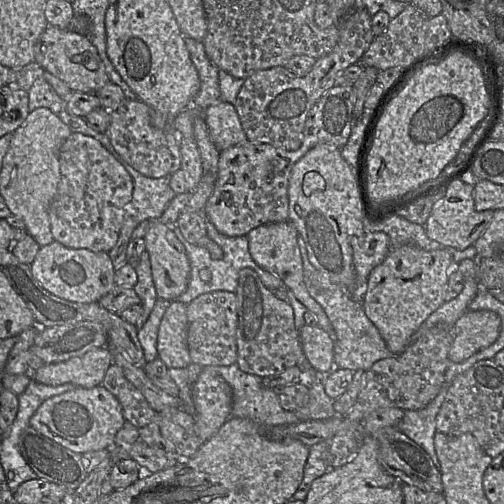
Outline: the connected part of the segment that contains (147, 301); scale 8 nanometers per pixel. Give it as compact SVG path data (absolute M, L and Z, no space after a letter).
M147 250L143 252L140 260L134 266L134 269L138 277L134 290L139 296L140 304L142 305L142 314L135 325L137 328L140 328L149 318L155 303L158 300L152 276L151 262Z

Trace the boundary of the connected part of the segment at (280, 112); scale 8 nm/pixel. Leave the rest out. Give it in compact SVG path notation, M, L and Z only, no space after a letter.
M360 5L336 23L339 40L334 49L316 60L311 71L303 77L292 73L285 66L259 70L245 79L234 106L238 112L248 140L267 143L289 151L298 150L304 139L304 127L308 114L317 101L335 85L337 74L358 63L375 35L371 27L372 16Z

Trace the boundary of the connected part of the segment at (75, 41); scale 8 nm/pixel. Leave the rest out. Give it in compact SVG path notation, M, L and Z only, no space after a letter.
M49 25L34 50L35 62L64 81L73 91L96 93L111 80L97 48L86 34Z

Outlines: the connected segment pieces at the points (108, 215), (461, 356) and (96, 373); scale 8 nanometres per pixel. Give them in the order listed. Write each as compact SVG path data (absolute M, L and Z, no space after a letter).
M72 132L60 150L61 180L50 205L53 239L68 248L109 252L117 243L127 207L132 199L133 179L125 167L94 137Z
M468 310L453 327L449 359L461 363L476 352L490 346L499 337L501 318L488 310Z
M105 346L64 362L44 365L32 372L32 379L50 386L71 383L77 387L93 388L102 385L112 363L111 352Z

